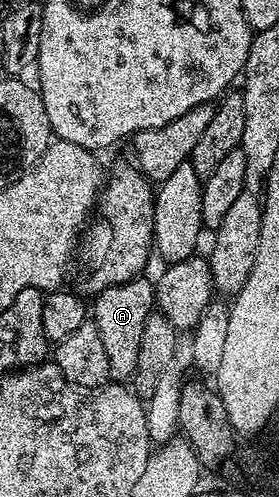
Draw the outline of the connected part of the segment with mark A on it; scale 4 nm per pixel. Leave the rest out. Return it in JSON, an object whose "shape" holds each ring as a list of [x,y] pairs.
{"shape":[[[136,278],[106,288],[93,300],[93,323],[101,334],[105,355],[109,358],[109,374],[115,382],[127,382],[137,370],[137,353],[141,351],[141,334],[145,330],[145,318],[155,308],[155,285],[147,278]]]}

